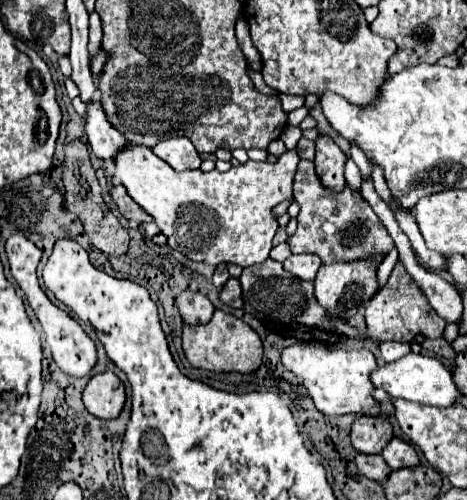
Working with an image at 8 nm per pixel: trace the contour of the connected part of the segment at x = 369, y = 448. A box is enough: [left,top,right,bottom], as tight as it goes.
[350,416,392,454]

